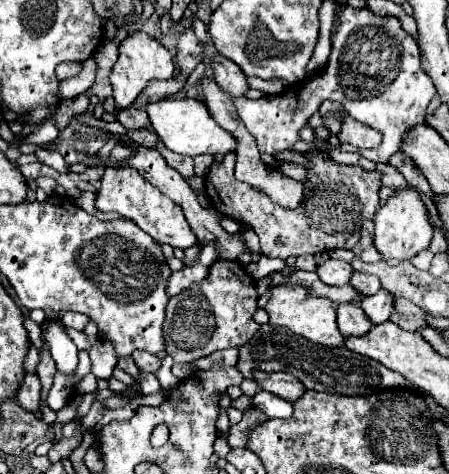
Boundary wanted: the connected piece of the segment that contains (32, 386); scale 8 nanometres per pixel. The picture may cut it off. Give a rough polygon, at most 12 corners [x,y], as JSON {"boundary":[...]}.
{"boundary":[[28,375],[16,401],[30,413],[40,409],[40,381]]}

